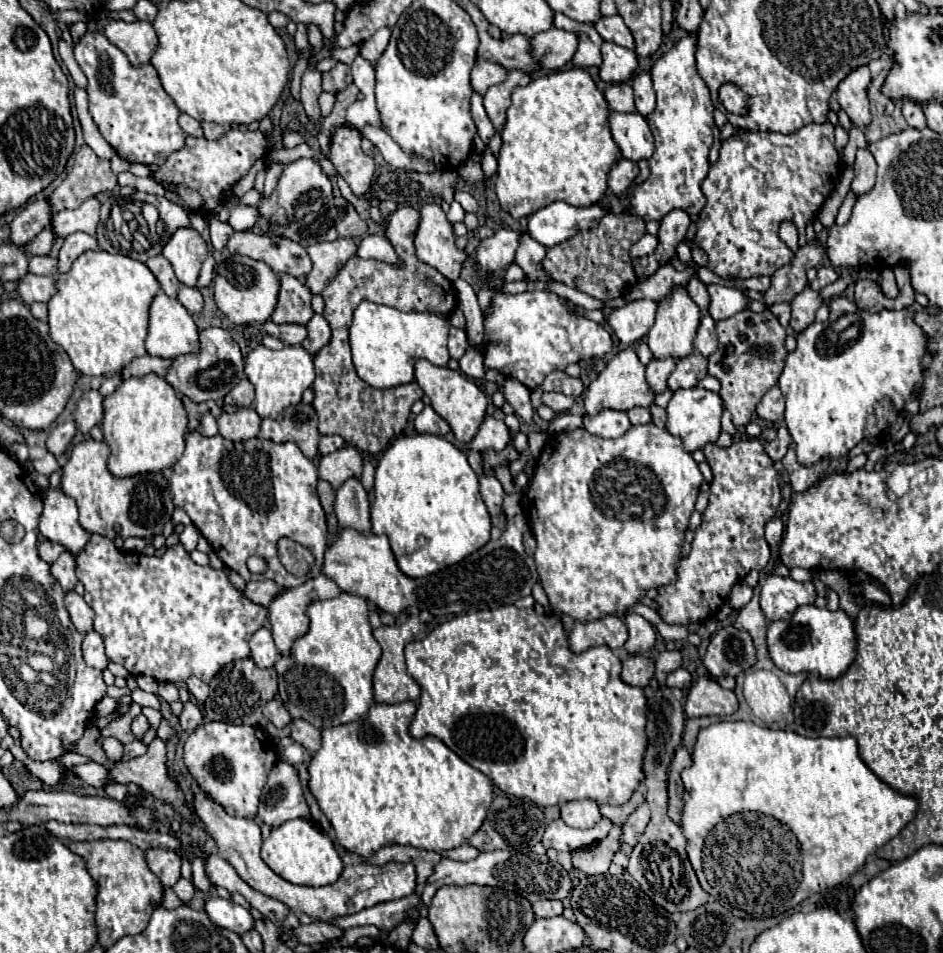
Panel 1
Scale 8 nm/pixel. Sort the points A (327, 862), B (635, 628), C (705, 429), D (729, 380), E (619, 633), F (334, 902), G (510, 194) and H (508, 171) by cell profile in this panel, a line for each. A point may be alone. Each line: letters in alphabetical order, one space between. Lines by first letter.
A
B
C
D
E
F
G H

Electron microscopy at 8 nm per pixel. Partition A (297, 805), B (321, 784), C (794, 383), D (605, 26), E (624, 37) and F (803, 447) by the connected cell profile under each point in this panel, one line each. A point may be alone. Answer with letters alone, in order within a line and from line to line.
A
B
C F
D E

